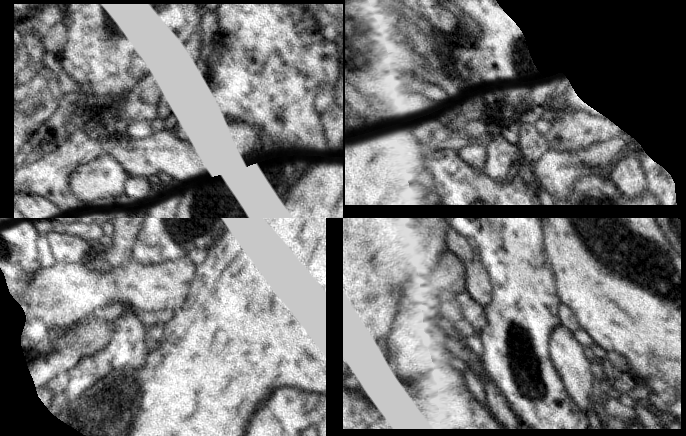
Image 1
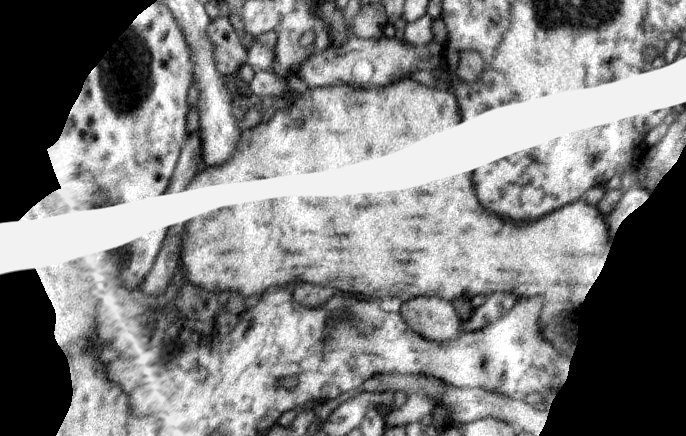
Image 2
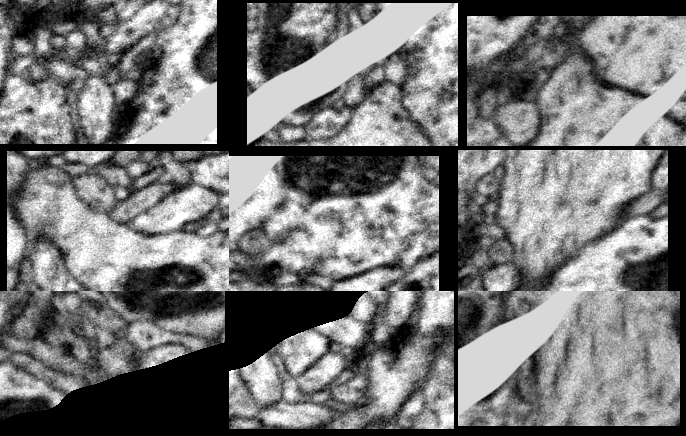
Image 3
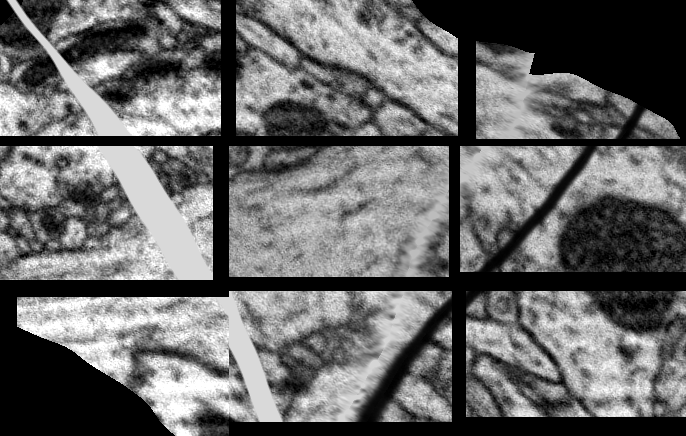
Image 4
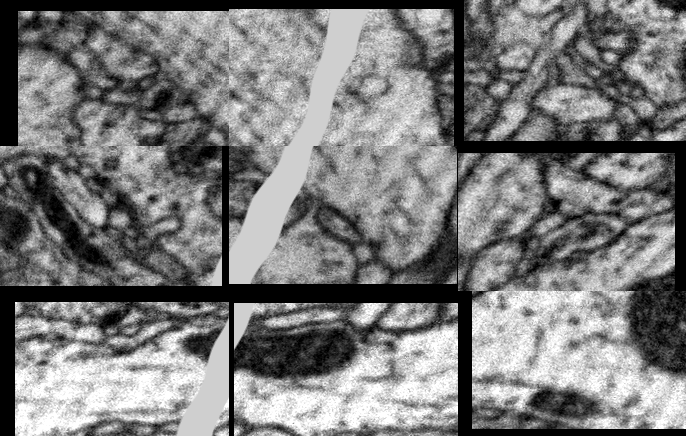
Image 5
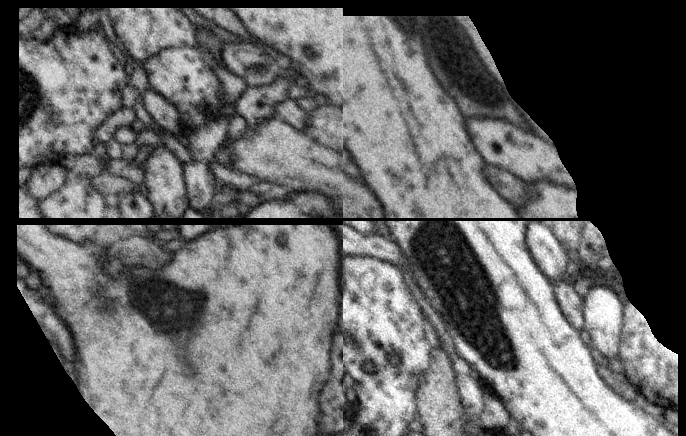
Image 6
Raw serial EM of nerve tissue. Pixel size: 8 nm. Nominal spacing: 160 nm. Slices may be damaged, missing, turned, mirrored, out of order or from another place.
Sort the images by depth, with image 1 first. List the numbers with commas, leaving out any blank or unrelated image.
1, 2, 3, 4, 5, 6

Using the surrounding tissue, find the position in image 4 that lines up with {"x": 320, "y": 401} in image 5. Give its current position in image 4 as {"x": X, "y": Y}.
{"x": 364, "y": 27}

